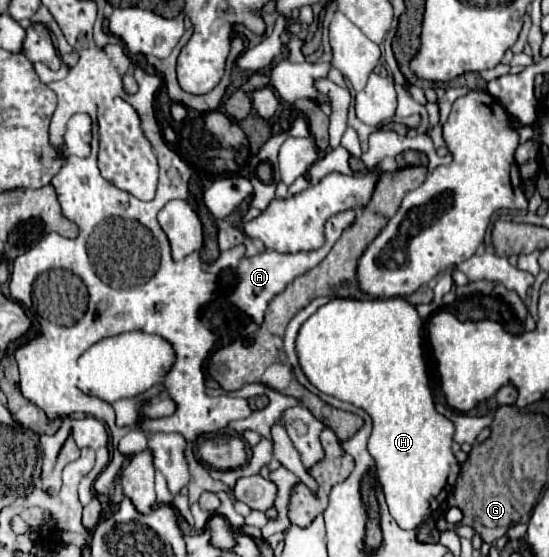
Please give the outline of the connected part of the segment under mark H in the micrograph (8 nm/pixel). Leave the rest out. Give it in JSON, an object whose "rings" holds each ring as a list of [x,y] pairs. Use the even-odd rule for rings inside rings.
{"rings":[[[332,299],[300,329],[296,339],[300,367],[308,381],[326,395],[368,411],[374,421],[368,451],[376,461],[376,475],[394,521],[402,529],[418,529],[452,493],[460,463],[450,445],[454,425],[438,415],[432,401],[428,365],[424,357],[422,319],[406,299]]]}

